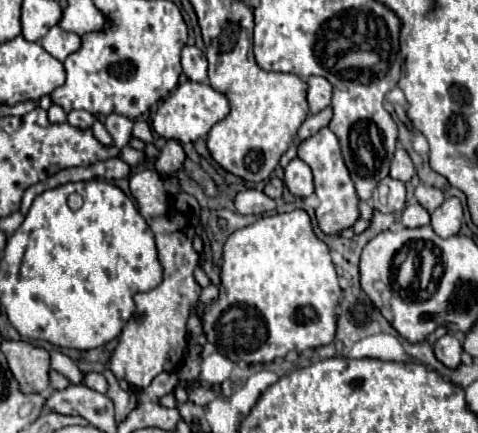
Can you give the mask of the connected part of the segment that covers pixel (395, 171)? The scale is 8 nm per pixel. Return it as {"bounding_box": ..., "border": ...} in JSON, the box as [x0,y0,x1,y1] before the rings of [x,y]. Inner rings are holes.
{"bounding_box":[390,149,414,183],"border":[[[398,149],[392,159],[392,165],[390,165],[390,177],[398,179],[402,183],[408,183],[412,179],[412,175],[414,175],[414,167],[412,167],[408,153],[404,149]]]}

